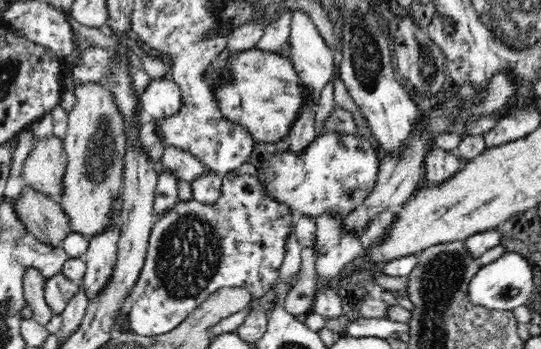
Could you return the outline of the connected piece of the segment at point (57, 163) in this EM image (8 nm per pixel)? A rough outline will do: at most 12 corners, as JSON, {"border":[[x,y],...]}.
{"border":[[53,133],[35,140],[20,174],[59,198],[67,154]]}

